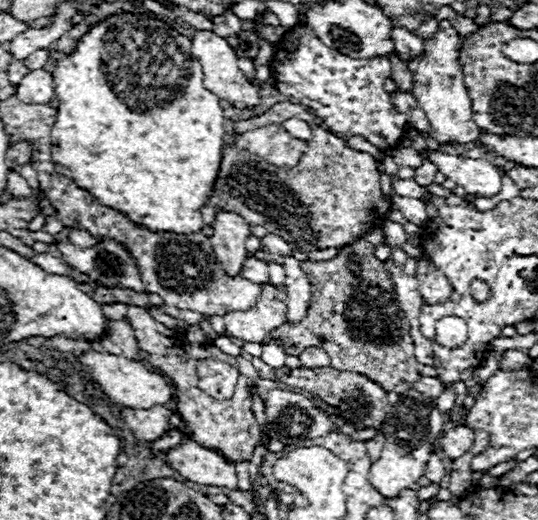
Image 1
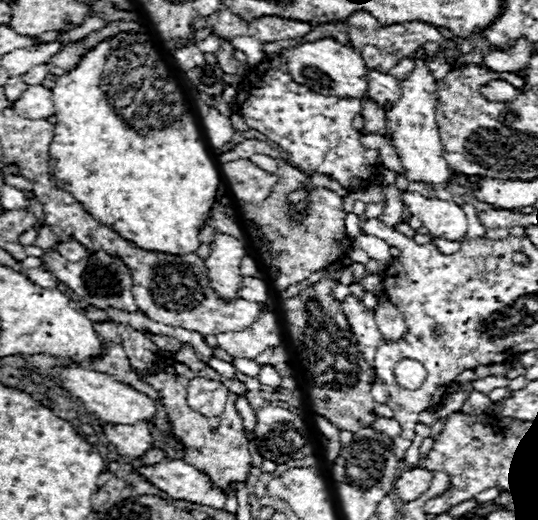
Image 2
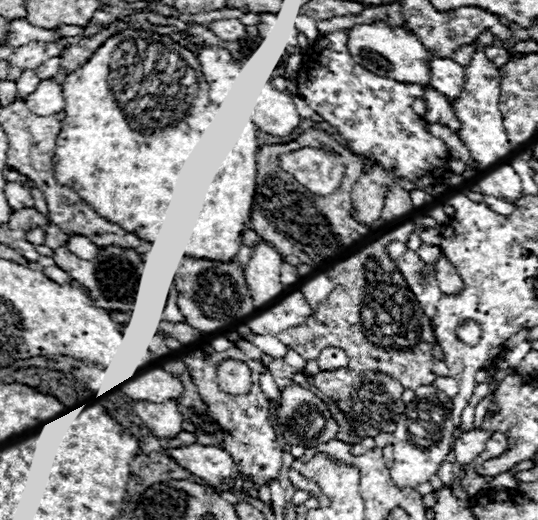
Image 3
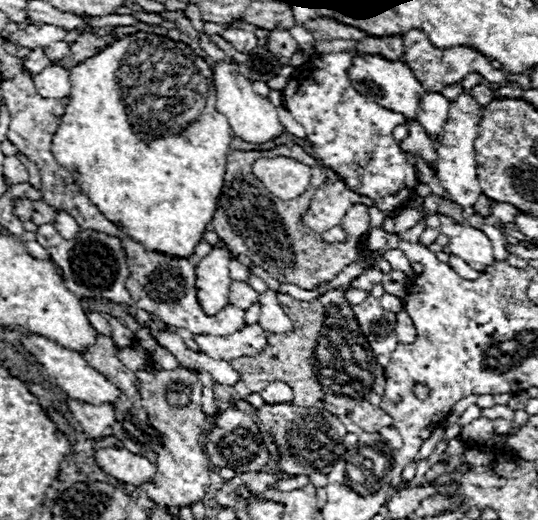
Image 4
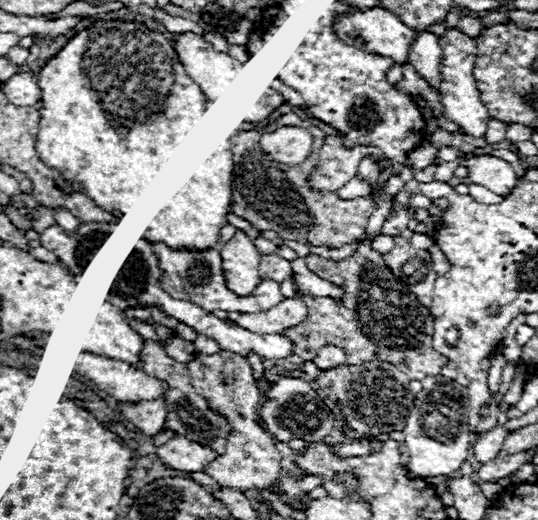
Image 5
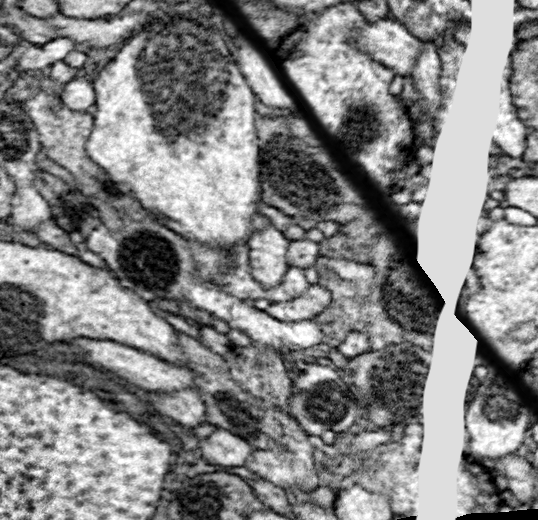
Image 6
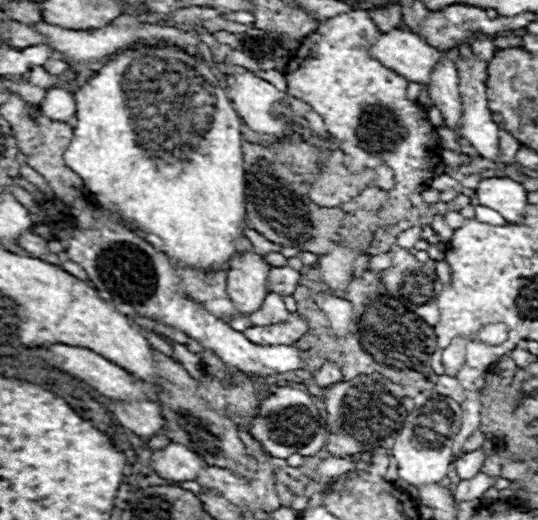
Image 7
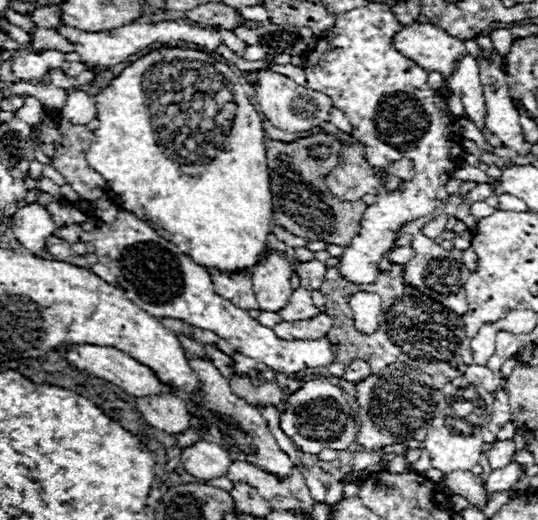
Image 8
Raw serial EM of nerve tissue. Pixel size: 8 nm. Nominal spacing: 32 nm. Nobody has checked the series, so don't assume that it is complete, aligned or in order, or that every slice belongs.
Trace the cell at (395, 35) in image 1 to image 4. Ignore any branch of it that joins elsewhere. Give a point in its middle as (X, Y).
(434, 108)

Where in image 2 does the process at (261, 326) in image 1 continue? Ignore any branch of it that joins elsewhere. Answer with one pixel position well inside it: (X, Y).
(269, 332)

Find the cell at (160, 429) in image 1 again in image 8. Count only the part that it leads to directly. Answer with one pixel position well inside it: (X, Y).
(168, 414)

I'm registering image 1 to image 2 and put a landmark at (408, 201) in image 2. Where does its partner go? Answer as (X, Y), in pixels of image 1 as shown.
(440, 161)

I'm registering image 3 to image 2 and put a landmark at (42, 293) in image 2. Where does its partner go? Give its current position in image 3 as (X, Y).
(60, 292)

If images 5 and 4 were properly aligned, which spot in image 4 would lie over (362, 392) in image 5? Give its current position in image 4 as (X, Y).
(299, 433)

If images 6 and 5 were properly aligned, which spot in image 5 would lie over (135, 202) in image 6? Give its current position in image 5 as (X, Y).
(87, 199)

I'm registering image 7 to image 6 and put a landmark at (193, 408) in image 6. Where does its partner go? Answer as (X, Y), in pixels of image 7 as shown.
(153, 421)

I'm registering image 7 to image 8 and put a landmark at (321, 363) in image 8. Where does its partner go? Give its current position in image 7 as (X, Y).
(292, 369)

